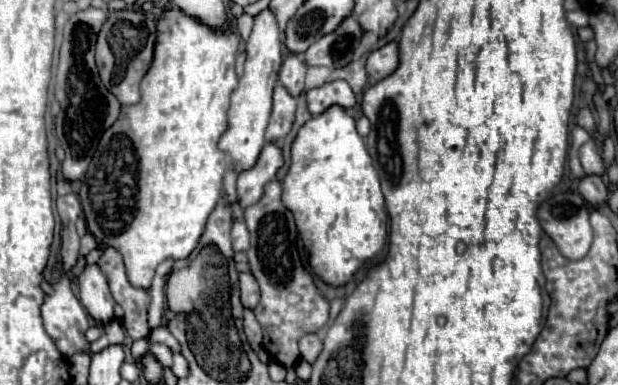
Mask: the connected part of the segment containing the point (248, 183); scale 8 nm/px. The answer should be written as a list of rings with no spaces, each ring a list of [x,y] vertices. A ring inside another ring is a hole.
[[[267,142],[261,150],[257,164],[251,170],[241,172],[237,178],[239,206],[247,208],[255,204],[261,198],[265,184],[275,180],[277,170],[281,166],[283,166],[283,150],[275,142]]]

